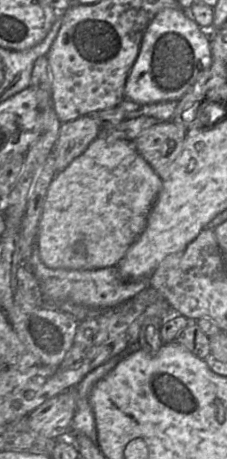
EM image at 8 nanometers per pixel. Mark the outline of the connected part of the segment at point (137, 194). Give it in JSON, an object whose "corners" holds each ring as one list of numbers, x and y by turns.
{"corners":[[95,138,88,148,51,181,39,223,38,257,52,269,95,270,116,266,144,231,162,180,131,140]]}

